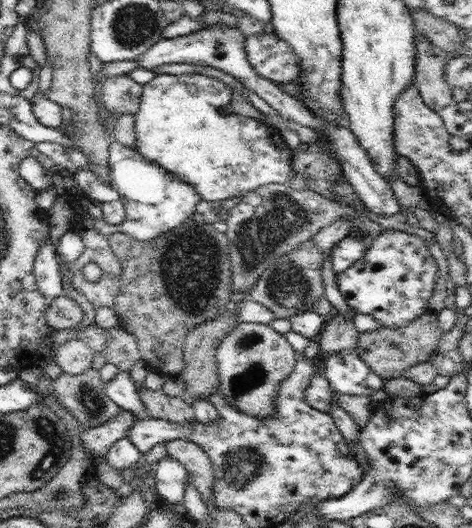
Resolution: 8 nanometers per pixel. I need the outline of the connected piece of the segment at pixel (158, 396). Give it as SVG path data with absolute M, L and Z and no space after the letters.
M145 384L142 385L143 388L139 389L137 387L137 390L139 390L139 395L141 396L141 402L148 409L148 416L182 425L198 421L190 402L184 397L167 396L161 390L153 392L146 389Z

